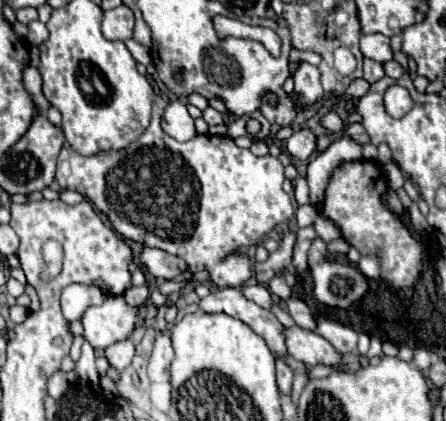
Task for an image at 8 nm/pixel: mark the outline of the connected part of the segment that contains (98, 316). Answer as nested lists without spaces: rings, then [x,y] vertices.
[[[110,295],[104,305],[88,307],[82,315],[84,339],[94,349],[106,349],[108,345],[130,337],[136,321],[136,307],[130,307],[122,295]]]

